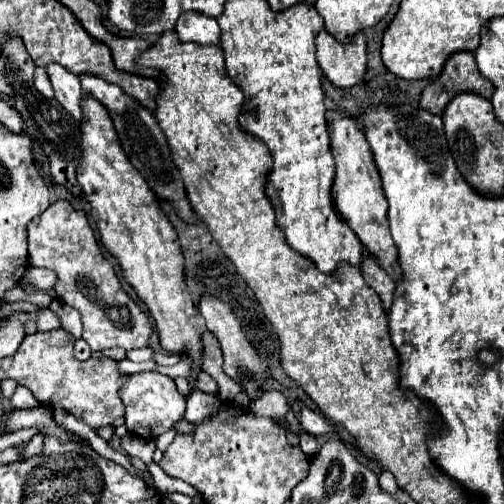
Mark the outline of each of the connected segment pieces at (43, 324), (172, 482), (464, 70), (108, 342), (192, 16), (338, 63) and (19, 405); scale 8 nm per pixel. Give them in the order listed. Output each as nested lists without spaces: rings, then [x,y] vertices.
[[[40,309],[40,311],[28,311],[30,313],[30,321],[36,323],[38,331],[52,331],[60,327],[58,317],[50,311],[50,309]]]
[[[154,451],[154,461],[156,463],[150,463],[148,465],[148,471],[152,473],[152,477],[154,477],[154,489],[158,489],[160,493],[186,493],[186,495],[198,495],[188,483],[184,483],[184,481],[178,481],[178,479],[172,479],[172,477],[168,477],[160,467],[158,467],[158,461],[162,459],[162,451]]]
[[[458,51],[446,59],[440,77],[422,91],[420,107],[440,115],[450,97],[462,91],[472,91],[486,99],[494,93],[494,85],[478,71],[472,51]]]
[[[58,199],[42,215],[28,225],[28,263],[32,267],[50,269],[56,273],[54,293],[58,301],[74,307],[82,315],[82,339],[92,351],[122,347],[148,347],[152,323],[144,311],[124,291],[112,263],[102,255],[94,231],[84,211],[74,209],[70,201]]]
[[[186,11],[178,17],[176,33],[180,41],[194,41],[198,45],[216,45],[220,41],[220,27],[216,19],[194,11]]]
[[[324,29],[316,35],[316,59],[322,73],[336,87],[356,85],[366,71],[366,39],[358,33],[354,41],[342,45]]]
[[[18,385],[16,387],[16,391],[14,391],[14,395],[12,395],[12,405],[16,407],[16,409],[26,409],[26,407],[34,407],[39,406],[39,403],[36,403],[36,399],[34,399],[34,395],[26,389],[26,387],[22,387],[22,385]]]

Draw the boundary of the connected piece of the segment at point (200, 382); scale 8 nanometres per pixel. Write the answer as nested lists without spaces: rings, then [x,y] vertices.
[[[204,371],[198,373],[198,377],[196,377],[196,389],[204,391],[204,393],[218,393],[216,381],[208,373],[204,373]]]

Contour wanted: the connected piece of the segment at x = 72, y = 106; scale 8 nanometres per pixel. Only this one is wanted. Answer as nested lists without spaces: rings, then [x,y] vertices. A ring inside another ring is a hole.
[[[46,65],[48,79],[52,83],[56,101],[76,119],[82,119],[82,109],[80,109],[80,99],[84,95],[78,75],[70,73],[68,69],[62,69],[62,65]]]

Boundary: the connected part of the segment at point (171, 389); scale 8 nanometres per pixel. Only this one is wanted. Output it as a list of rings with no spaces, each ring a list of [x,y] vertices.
[[[144,371],[144,373],[128,375],[128,379],[122,383],[120,399],[126,407],[124,417],[126,417],[128,431],[142,439],[156,439],[160,433],[168,431],[176,421],[180,421],[184,417],[186,399],[178,393],[174,379],[168,375],[162,375],[162,373]]]

